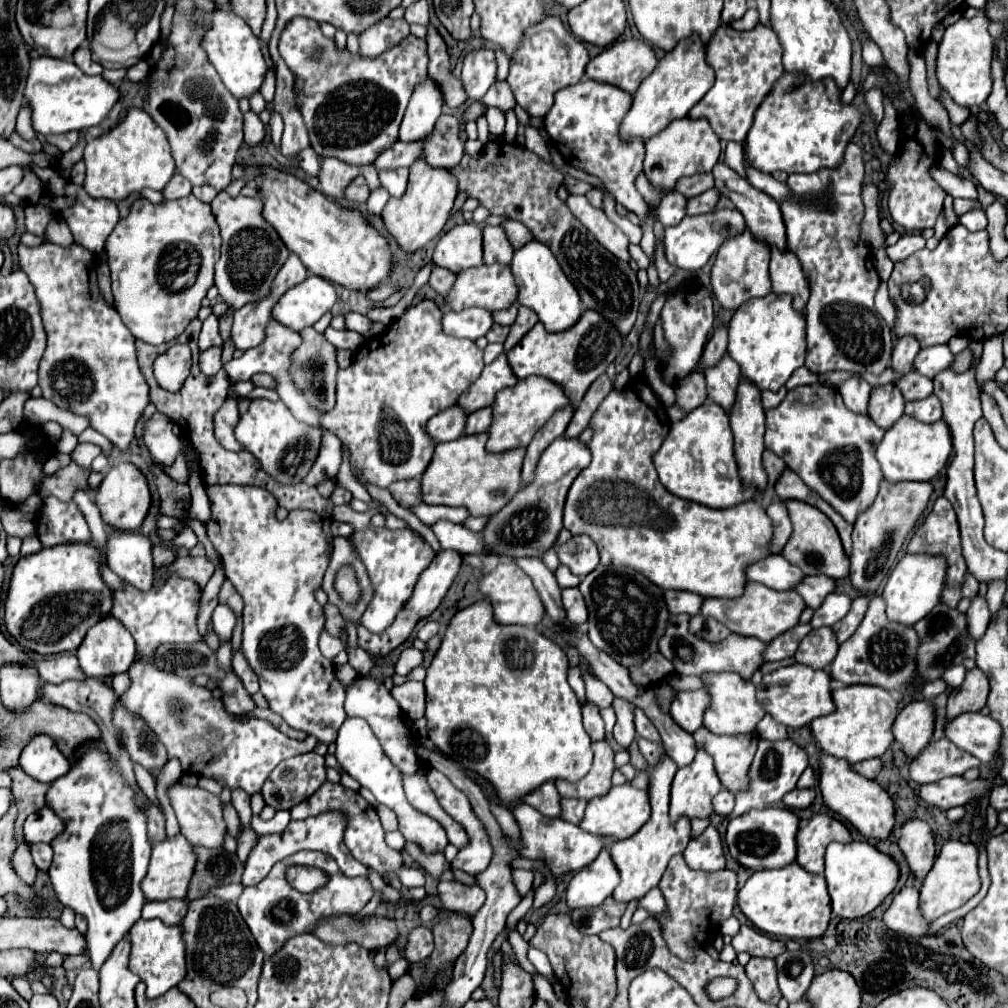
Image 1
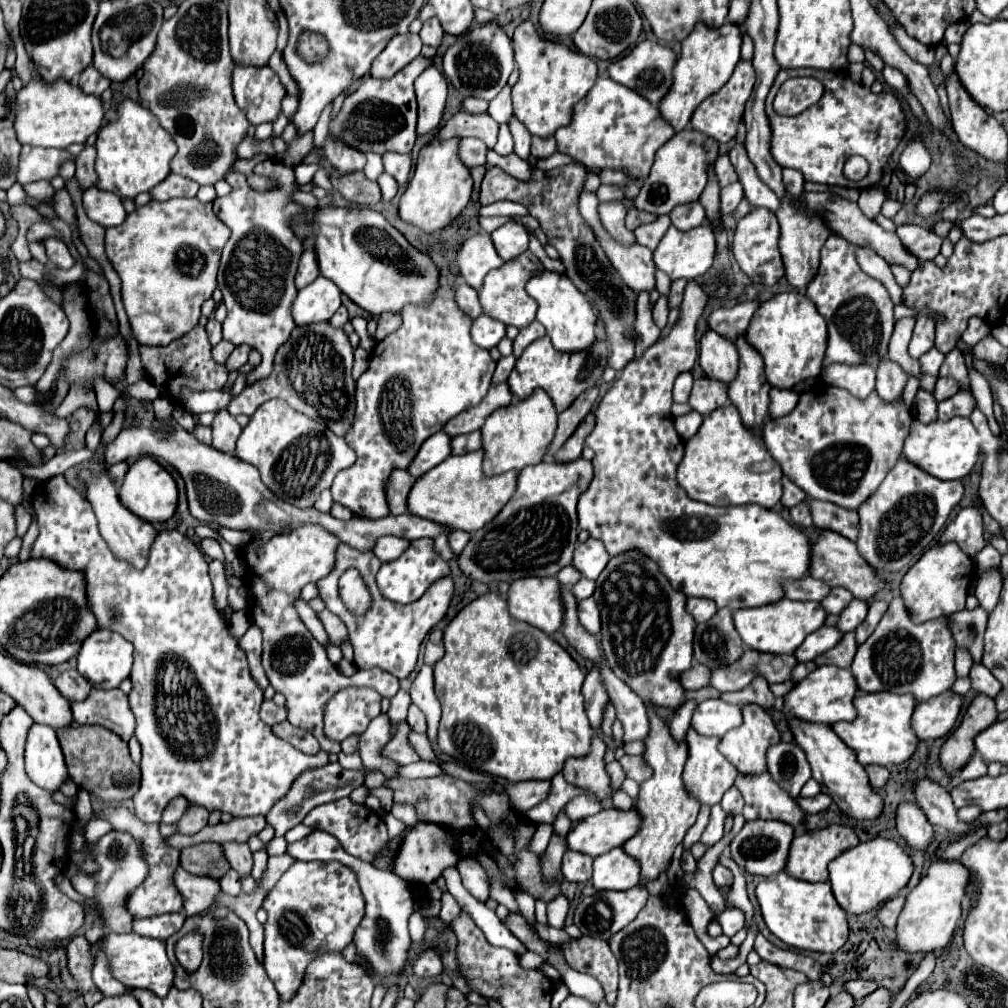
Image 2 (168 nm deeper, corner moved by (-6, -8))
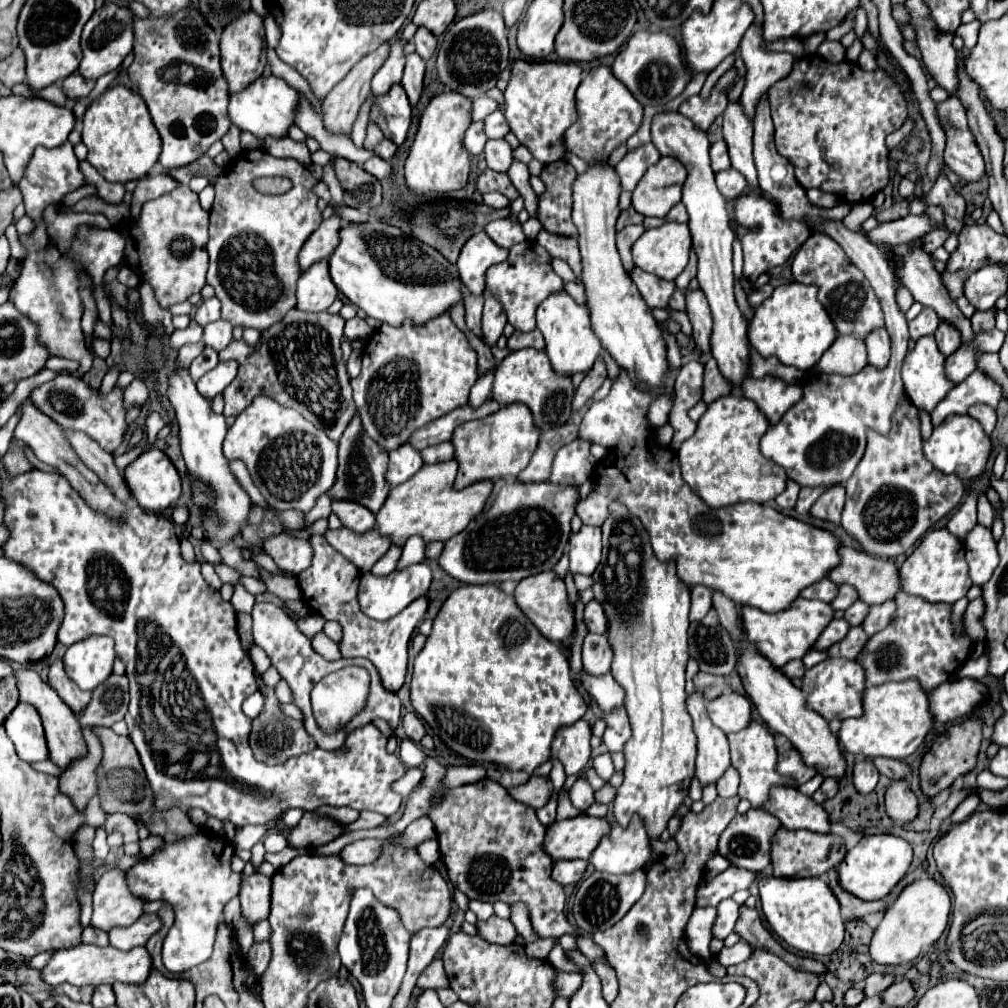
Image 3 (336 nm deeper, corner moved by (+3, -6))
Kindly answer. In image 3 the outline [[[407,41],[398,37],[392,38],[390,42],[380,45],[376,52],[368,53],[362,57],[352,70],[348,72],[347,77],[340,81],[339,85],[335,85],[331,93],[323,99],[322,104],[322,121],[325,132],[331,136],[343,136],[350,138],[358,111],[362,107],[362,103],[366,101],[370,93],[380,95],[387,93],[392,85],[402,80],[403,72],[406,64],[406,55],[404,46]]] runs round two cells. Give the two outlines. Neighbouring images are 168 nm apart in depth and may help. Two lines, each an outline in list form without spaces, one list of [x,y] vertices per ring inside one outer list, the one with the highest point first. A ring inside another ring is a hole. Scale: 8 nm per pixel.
[[[398,37],[392,38],[389,42],[388,58],[383,61],[380,69],[377,69],[376,74],[373,74],[371,79],[371,93],[380,95],[387,93],[392,85],[402,80],[403,72],[406,64],[406,55],[404,46],[407,41]]]
[[[389,42],[380,45],[376,52],[368,53],[367,56],[362,57],[352,70],[348,72],[347,77],[344,77],[343,81],[340,81],[339,85],[335,85],[331,93],[323,99],[322,104],[322,121],[325,132],[331,136],[343,136],[350,138],[352,135],[352,129],[356,117],[358,117],[358,111],[362,107],[362,103],[366,101],[367,97],[371,93],[371,79],[373,74],[376,74],[377,69],[380,69],[383,61],[388,58],[389,54]]]

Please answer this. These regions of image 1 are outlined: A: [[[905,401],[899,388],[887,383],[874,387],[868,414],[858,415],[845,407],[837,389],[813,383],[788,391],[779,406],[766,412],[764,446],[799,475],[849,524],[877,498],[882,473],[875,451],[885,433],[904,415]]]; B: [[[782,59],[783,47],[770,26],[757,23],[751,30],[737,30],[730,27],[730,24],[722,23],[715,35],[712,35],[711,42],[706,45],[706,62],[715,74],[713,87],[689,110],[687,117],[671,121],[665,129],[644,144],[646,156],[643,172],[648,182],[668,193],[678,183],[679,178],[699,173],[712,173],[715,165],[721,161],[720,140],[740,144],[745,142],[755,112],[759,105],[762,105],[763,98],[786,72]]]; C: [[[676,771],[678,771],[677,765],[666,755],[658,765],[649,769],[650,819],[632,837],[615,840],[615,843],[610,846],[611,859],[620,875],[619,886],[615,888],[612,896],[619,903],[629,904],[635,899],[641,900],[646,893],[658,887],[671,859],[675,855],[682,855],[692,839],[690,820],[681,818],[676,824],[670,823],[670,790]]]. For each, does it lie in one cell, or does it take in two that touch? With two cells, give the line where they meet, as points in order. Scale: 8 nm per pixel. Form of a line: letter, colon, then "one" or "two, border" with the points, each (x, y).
A: two, border (868, 414), (876, 424), (885, 432)
B: two, border (688, 116), (691, 118), (705, 118), (711, 129), (720, 139)
C: one

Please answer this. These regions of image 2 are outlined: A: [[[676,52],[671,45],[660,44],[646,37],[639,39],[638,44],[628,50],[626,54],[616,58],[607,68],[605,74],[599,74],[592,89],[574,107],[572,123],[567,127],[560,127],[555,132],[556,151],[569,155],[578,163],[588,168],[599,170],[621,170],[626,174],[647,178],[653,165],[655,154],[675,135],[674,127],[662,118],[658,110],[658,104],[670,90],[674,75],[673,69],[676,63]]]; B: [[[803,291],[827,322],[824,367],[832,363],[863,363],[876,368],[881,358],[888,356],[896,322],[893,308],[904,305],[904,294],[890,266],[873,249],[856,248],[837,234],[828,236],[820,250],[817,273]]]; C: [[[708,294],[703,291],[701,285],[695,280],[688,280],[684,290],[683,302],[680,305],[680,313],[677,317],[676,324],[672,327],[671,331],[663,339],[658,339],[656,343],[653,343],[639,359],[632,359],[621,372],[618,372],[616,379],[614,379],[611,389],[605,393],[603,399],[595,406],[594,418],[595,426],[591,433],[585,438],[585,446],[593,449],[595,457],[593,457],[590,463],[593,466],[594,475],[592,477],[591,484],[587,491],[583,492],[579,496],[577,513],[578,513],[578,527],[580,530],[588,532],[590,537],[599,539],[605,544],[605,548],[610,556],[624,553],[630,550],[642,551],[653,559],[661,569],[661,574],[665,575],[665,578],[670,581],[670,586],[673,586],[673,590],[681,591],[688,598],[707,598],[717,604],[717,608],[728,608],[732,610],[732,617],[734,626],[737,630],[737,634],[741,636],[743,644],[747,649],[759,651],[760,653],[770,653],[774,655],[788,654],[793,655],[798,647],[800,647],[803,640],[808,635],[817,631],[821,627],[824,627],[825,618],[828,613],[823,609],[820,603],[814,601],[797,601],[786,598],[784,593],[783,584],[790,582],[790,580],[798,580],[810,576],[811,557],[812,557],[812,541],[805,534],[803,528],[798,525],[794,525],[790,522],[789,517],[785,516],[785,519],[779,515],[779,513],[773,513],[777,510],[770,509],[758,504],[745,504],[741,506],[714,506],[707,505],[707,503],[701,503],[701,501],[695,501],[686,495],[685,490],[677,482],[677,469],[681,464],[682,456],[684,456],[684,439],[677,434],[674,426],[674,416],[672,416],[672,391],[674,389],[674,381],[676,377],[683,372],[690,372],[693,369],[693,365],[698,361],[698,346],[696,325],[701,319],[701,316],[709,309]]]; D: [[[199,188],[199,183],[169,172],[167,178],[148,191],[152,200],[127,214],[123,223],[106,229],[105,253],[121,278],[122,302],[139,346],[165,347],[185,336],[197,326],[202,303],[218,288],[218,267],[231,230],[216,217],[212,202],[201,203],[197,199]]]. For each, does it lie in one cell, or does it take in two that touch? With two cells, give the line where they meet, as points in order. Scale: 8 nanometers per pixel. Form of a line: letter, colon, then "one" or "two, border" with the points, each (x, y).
A: two, border (604, 74), (614, 81), (634, 89), (657, 107)
B: two, border (856, 248), (853, 254), (858, 265), (866, 274), (873, 276), (884, 286), (894, 304)
C: two, border (785, 598), (782, 597), (778, 601), (763, 606), (738, 608), (732, 612)
D: two, border (195, 197), (173, 197), (163, 201), (152, 200)

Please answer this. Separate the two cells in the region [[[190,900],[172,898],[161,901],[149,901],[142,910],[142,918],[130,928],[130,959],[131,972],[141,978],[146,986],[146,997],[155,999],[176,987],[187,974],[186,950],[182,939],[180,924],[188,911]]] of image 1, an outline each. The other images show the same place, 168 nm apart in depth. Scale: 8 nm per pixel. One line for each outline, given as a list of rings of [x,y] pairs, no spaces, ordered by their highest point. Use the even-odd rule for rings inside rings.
[[[172,898],[161,901],[149,901],[142,910],[142,918],[146,920],[161,919],[167,926],[180,925],[188,911],[190,900],[186,898]]]
[[[139,918],[128,934],[131,944],[129,967],[146,986],[147,998],[158,998],[182,981],[187,974],[187,960],[180,925],[167,926],[158,918]]]

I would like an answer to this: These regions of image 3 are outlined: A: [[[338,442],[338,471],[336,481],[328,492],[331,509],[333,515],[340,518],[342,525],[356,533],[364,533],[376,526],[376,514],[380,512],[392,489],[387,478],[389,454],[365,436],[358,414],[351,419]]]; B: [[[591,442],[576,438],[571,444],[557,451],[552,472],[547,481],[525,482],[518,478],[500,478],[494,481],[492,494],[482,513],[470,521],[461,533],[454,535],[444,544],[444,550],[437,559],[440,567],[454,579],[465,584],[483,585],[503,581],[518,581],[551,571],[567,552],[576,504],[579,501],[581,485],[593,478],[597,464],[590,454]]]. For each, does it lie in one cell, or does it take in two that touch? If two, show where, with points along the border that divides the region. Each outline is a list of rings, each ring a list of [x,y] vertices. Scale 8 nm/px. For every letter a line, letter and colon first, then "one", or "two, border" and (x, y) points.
A: two, border (331, 500), (336, 498), (353, 500), (367, 506), (375, 514)
B: two, border (549, 480), (557, 484), (563, 483), (580, 486)

